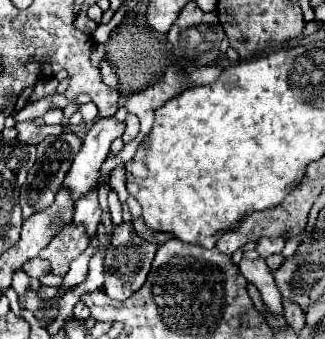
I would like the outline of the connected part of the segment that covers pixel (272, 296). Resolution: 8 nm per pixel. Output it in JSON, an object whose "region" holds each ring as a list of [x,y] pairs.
{"region":[[[246,259],[238,263],[240,273],[246,277],[246,281],[254,283],[266,303],[266,307],[275,315],[283,315],[282,295],[274,283],[274,277],[266,265],[264,259]]]}

